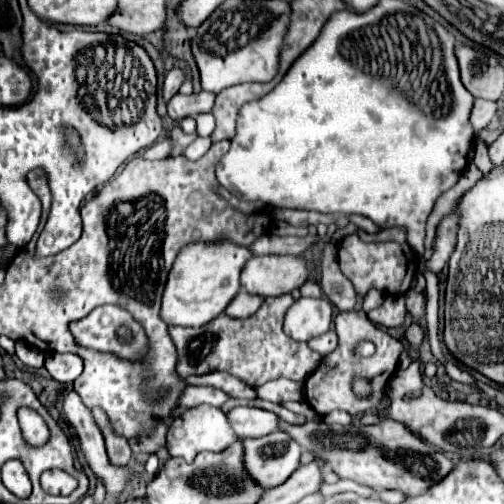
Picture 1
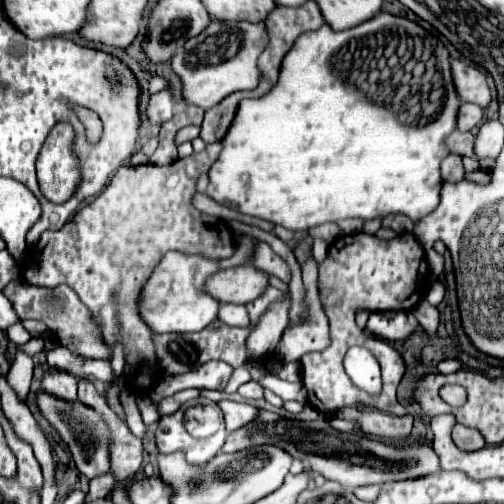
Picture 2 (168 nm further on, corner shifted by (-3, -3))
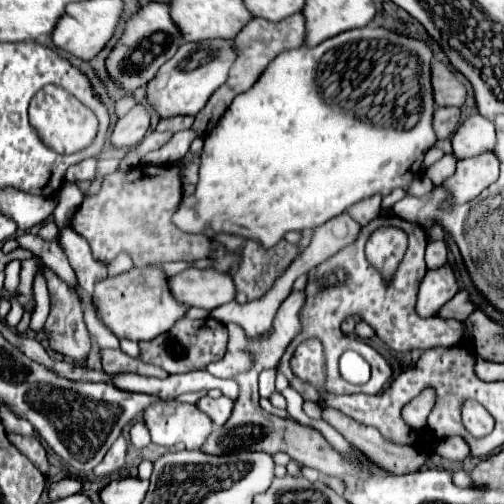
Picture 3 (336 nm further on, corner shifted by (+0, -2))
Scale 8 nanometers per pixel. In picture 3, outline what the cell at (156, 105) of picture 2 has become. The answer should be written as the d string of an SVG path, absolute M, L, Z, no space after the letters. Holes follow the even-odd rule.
M136 105L134 109L130 109L118 123L116 129L112 131L112 145L116 147L136 147L144 135L150 129L150 119L152 119L152 111L148 105Z

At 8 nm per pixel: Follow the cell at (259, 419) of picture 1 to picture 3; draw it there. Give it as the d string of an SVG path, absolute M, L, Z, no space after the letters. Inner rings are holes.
M202 397L198 403L196 403L204 413L208 413L208 417L214 421L214 425L222 427L228 419L230 419L230 413L234 409L234 401L228 399L228 397L218 397L218 399L212 399L212 397Z

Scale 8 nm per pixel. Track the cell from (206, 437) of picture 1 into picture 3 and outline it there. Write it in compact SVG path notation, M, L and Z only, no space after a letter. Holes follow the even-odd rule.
M158 401L150 405L142 419L148 425L152 443L174 447L184 443L188 451L200 449L212 433L212 421L198 409L198 405L180 401Z

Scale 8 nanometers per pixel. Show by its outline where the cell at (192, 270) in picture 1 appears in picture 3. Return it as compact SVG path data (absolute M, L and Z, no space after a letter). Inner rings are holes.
M134 267L122 275L106 277L104 281L100 281L94 291L94 305L104 325L112 329L116 337L126 337L134 341L150 341L166 333L166 329L172 329L176 321L186 317L190 307L174 301L174 295L170 295L166 279L170 277L158 267Z

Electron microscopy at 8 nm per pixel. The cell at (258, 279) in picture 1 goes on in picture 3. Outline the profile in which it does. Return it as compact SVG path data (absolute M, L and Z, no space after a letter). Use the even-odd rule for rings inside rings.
M186 269L178 275L172 275L168 283L170 283L170 291L174 293L174 297L192 307L202 307L202 309L212 311L212 309L236 299L234 279L228 273L218 273L216 269Z

